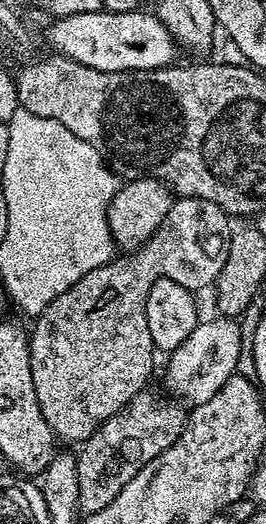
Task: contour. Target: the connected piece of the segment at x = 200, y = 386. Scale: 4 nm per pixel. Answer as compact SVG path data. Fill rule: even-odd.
M215 318L201 320L193 329L192 335L188 335L188 339L184 339L184 343L180 343L180 347L176 347L173 353L169 354L165 392L171 398L190 397L191 406L199 405L212 399L212 395L216 395L216 391L220 391L220 387L224 387L224 383L228 383L228 379L235 376L240 354L241 324L235 318Z

